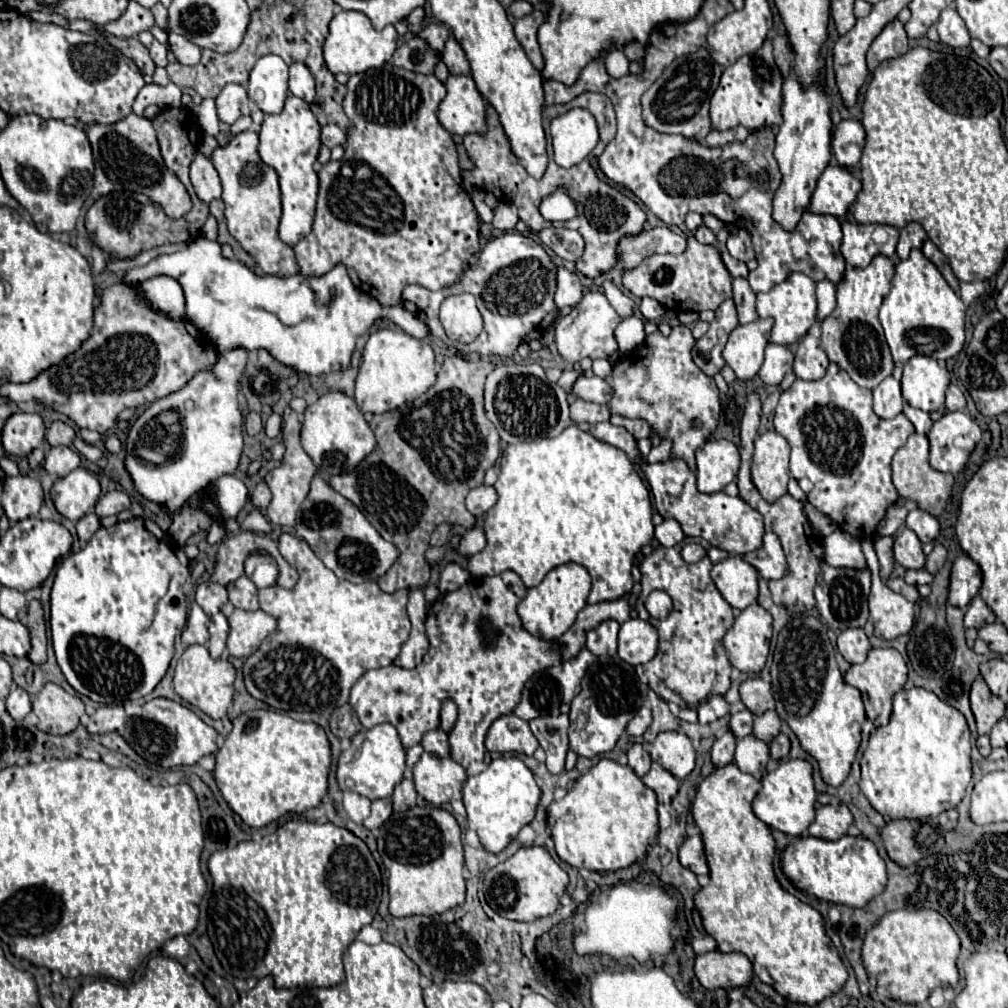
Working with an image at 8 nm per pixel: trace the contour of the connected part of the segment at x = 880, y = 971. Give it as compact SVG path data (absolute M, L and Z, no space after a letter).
M896 910L886 912L880 922L868 930L862 946L862 960L868 976L876 978L898 1002L924 1002L938 986L954 988L958 984L956 958L960 954L960 938L950 922L936 910Z

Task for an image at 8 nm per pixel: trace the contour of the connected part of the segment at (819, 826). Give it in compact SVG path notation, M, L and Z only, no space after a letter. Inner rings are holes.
M844 804L819 805L816 808L815 820L810 824L810 834L822 840L838 840L846 834L852 822L854 818Z

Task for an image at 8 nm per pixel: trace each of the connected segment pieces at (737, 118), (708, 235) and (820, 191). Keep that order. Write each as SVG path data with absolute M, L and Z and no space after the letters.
M766 38L762 48L754 54L742 56L722 72L720 86L710 100L710 120L716 130L734 130L738 124L748 130L758 130L760 126L774 126L782 122L780 102L782 102L782 78L780 70L772 58L772 42Z
M704 224L694 232L694 238L698 240L698 242L702 242L702 244L712 244L712 246L718 246L718 240L716 240L716 236L714 236L714 232L710 230L710 228L706 228Z
M830 164L818 178L816 190L810 200L810 210L816 214L844 216L848 206L860 192L860 180L844 166Z

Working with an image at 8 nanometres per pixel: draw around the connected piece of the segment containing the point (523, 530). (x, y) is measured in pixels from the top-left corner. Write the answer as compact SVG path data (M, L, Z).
M568 426L554 438L508 444L500 457L500 471L494 486L498 502L484 518L486 546L468 558L468 572L472 576L494 576L504 570L514 570L524 586L532 588L538 586L554 566L578 562L588 568L594 582L588 604L616 600L632 590L634 556L654 538L654 508L648 487L624 450L594 438L590 432Z

